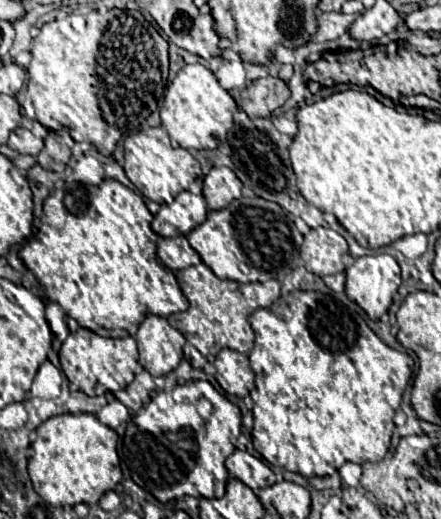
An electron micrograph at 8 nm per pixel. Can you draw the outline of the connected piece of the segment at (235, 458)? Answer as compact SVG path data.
M234 451L226 459L226 469L231 476L246 483L254 493L258 493L264 487L270 487L276 483L276 475L272 469L256 457L252 457L246 451Z

